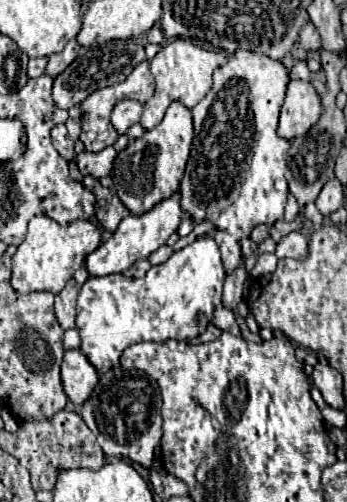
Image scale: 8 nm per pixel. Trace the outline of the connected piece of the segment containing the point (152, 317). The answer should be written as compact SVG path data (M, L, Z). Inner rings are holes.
M199 236L193 244L175 252L165 264L151 266L143 278L127 278L125 274L109 274L101 278L89 278L77 298L77 330L81 336L81 352L105 374L119 366L121 352L137 342L185 342L203 334L213 318L213 310L219 304L219 290L225 280L225 270L219 254L219 246L209 236Z

